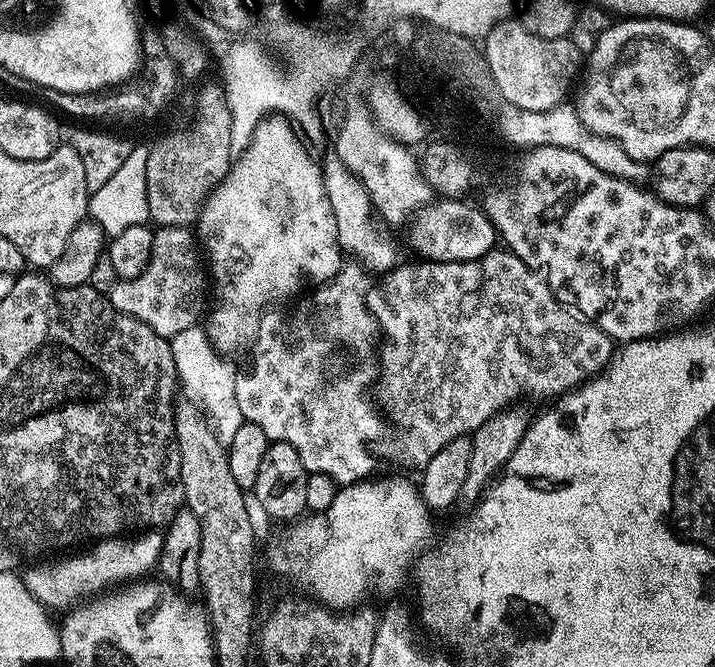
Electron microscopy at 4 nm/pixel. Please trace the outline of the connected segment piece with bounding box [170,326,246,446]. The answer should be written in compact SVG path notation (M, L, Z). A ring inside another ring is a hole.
M203 327L182 330L182 334L171 337L174 366L179 387L188 395L194 407L200 408L199 415L208 420L213 434L220 445L226 446L234 438L238 426L246 423L242 410L238 410L238 394L234 394L237 369L232 369L231 359L216 351L212 337Z

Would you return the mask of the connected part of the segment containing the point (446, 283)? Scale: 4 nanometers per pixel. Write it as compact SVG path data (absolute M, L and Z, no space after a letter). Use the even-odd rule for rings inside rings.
M493 250L484 257L478 258L476 261L434 261L431 258L425 258L421 264L405 264L400 262L396 268L391 272L387 273L379 282L380 288L384 292L380 292L371 297L370 307L374 315L376 316L377 322L380 324L383 335L385 336L386 343L383 345L381 353L381 377L378 381L380 391L382 390L387 406L390 408L393 420L400 426L400 448L404 451L404 456L409 460L410 463L416 467L416 470L423 469L425 464L430 462L430 458L434 458L434 454L438 454L438 450L442 450L442 446L446 446L446 442L454 442L458 438L463 436L471 437L473 432L482 427L486 421L494 418L499 412L511 409L516 404L515 400L548 400L544 402L552 402L557 398L563 396L565 393L571 392L580 387L581 384L586 384L588 381L595 379L602 372L607 369L608 365L612 363L614 359L614 341L605 334L597 324L592 323L590 320L581 318L577 313L569 310L565 305L561 304L556 299L556 295L548 289L548 283L545 282L543 276L539 272L530 270L530 266L526 266L526 262L519 260L513 252L507 250Z

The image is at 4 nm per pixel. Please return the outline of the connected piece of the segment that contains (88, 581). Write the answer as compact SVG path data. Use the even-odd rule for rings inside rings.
M144 530L139 534L129 535L127 538L105 538L95 541L89 548L92 548L89 552L68 556L65 560L54 561L53 564L33 563L28 566L33 566L33 568L25 567L22 579L32 597L49 610L55 610L55 608L68 610L89 598L99 597L103 593L100 592L103 588L112 590L117 586L139 581L147 577L144 575L151 568L155 569L159 565L160 555L164 549L164 532ZM128 538L129 540L124 540Z

